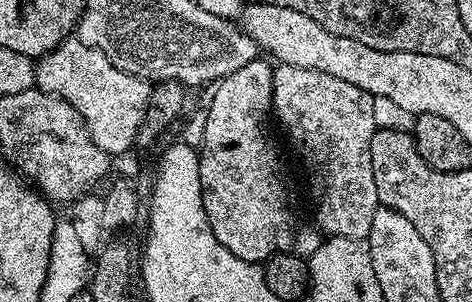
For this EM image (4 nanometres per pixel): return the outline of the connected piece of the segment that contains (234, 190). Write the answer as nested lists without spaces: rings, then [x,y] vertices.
[[[256,59],[245,63],[245,67],[233,71],[233,75],[223,78],[214,86],[215,94],[205,106],[207,118],[199,159],[199,196],[203,198],[203,210],[217,243],[233,251],[237,259],[256,263],[266,263],[274,253],[293,252],[304,259],[310,258],[317,251],[321,240],[318,228],[295,229],[291,209],[287,206],[287,189],[279,178],[279,165],[275,162],[275,153],[267,138],[267,117],[269,121],[272,112],[272,72],[270,60]]]

